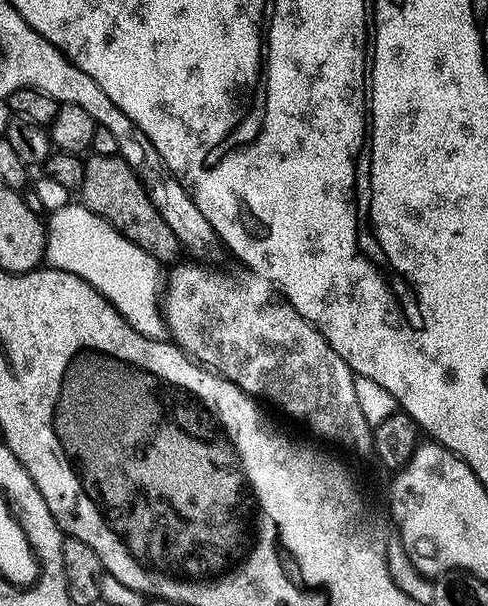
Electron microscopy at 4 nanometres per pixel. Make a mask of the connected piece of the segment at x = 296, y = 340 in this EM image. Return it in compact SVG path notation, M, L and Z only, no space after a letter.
M179 263L171 268L172 276L169 279L167 276L166 294L162 299L164 325L171 342L209 371L215 371L217 375L238 385L238 389L247 395L265 404L273 403L290 418L305 423L318 438L337 443L348 451L357 451L360 455L373 454L374 427L366 421L358 405L356 376L346 361L342 361L342 357L330 349L326 337L318 333L313 323L306 321L306 317L284 302L272 283L261 275L244 269L237 279L231 279L226 272L215 271L204 263Z

